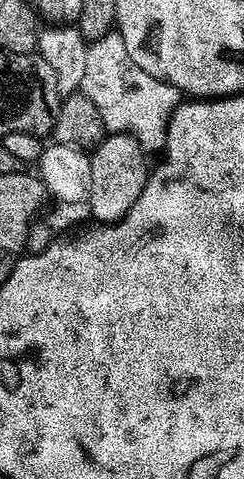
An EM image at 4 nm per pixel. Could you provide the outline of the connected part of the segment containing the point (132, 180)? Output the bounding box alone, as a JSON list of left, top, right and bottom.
[87,133,150,223]

